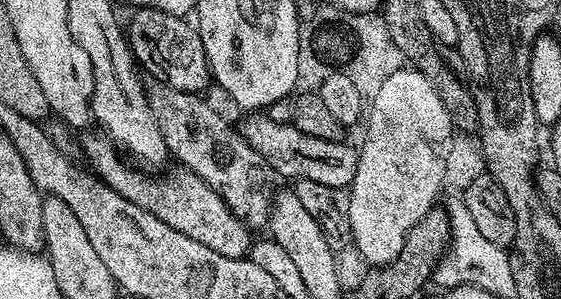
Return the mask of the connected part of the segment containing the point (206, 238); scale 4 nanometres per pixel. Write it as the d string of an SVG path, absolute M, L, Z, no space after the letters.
M102 133L84 136L82 151L90 158L89 166L102 182L116 193L120 193L120 197L160 217L164 225L172 225L172 229L184 233L184 237L192 237L192 241L200 241L200 245L208 245L208 249L224 253L224 257L245 259L249 256L251 228L247 227L240 217L236 217L230 206L194 171L178 165L175 166L175 171L170 171L167 175L158 175L155 179L137 175L132 168L126 167L125 161L120 157L122 155L119 148Z

